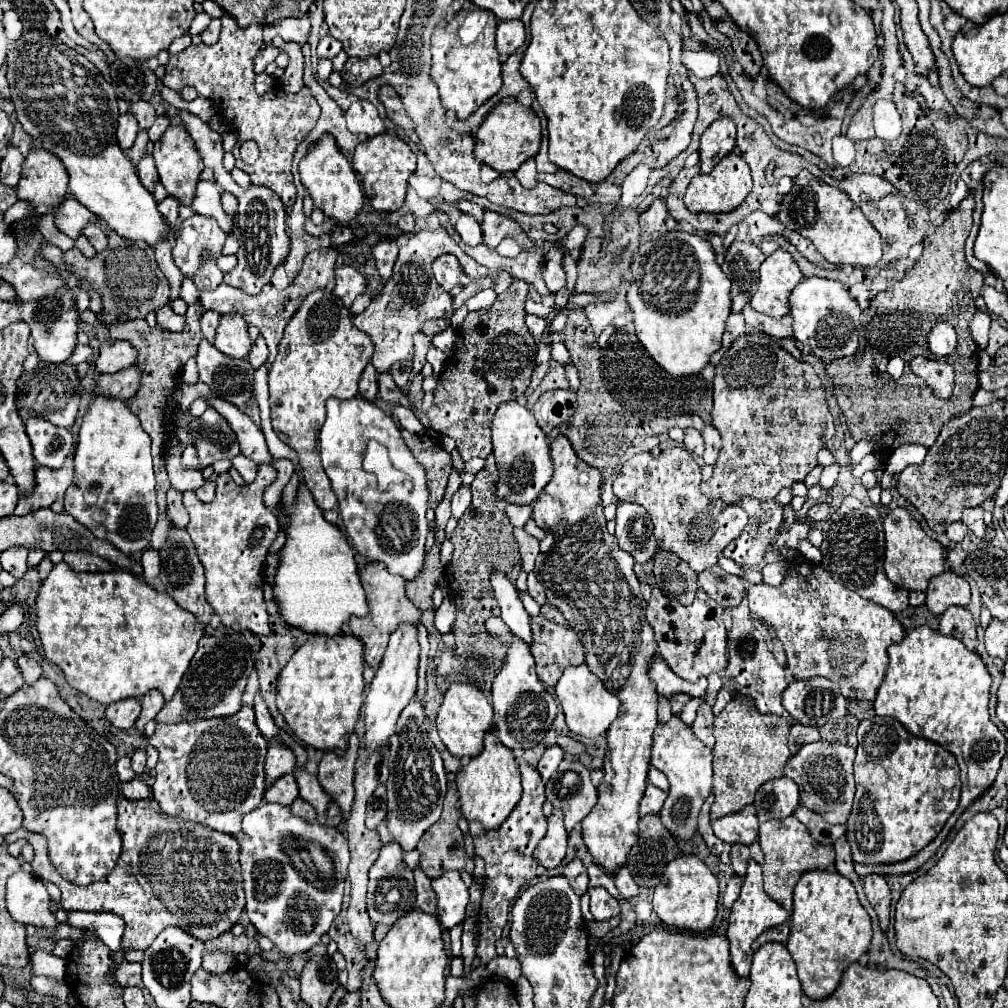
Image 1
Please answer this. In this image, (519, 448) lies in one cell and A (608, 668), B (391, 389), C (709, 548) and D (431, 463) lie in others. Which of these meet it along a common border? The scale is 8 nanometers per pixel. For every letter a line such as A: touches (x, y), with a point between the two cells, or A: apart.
A: touches (551, 474)
B: apart
C: apart
D: apart

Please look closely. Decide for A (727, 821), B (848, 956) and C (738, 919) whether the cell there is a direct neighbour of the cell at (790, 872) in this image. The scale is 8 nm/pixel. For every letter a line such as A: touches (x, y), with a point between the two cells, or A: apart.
A: touches (758, 831)
B: touches (799, 878)
C: touches (769, 895)

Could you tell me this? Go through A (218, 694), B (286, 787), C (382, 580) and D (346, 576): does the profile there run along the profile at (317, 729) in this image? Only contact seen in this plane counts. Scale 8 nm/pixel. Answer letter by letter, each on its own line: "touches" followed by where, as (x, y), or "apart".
A: apart
B: apart
C: touches (363, 646)
D: touches (326, 635)

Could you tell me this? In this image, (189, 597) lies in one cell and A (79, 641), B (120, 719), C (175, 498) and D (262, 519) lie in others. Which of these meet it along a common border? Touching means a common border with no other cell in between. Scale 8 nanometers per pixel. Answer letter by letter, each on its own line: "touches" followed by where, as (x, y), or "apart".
A: touches (184, 608)
B: apart
C: touches (178, 528)
D: touches (202, 568)

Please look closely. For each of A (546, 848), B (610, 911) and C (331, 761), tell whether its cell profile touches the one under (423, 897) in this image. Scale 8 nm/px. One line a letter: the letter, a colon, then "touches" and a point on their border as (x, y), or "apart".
A: apart
B: apart
C: apart

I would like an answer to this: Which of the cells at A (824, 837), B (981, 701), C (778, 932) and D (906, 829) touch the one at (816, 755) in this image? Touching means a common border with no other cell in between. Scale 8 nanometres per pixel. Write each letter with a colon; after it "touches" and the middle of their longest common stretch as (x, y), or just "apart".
A: touches (821, 815)
B: apart
C: apart
D: touches (854, 786)

